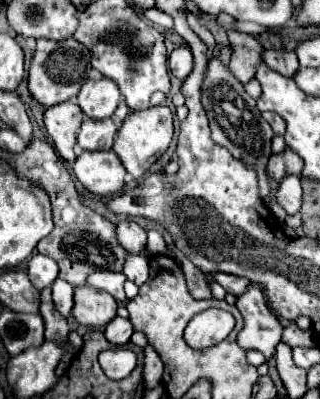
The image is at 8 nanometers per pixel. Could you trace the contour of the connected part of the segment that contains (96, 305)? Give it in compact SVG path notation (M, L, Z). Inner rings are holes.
M91 286L75 288L75 306L73 306L73 318L81 326L91 328L103 328L115 318L117 302L105 292L93 290Z

